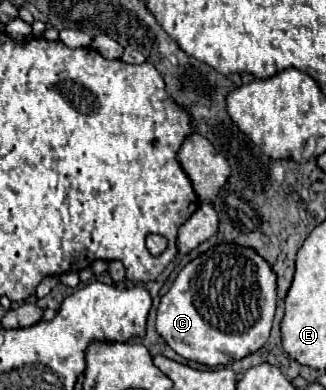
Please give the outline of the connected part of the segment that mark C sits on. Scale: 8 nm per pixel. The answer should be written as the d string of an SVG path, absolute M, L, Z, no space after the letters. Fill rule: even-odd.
M216 244L208 252L188 262L172 282L170 290L160 298L156 312L156 330L182 358L206 366L228 366L248 354L254 354L266 344L274 320L274 310L276 276L270 264L266 264L266 260L262 260L254 248L238 244Z

